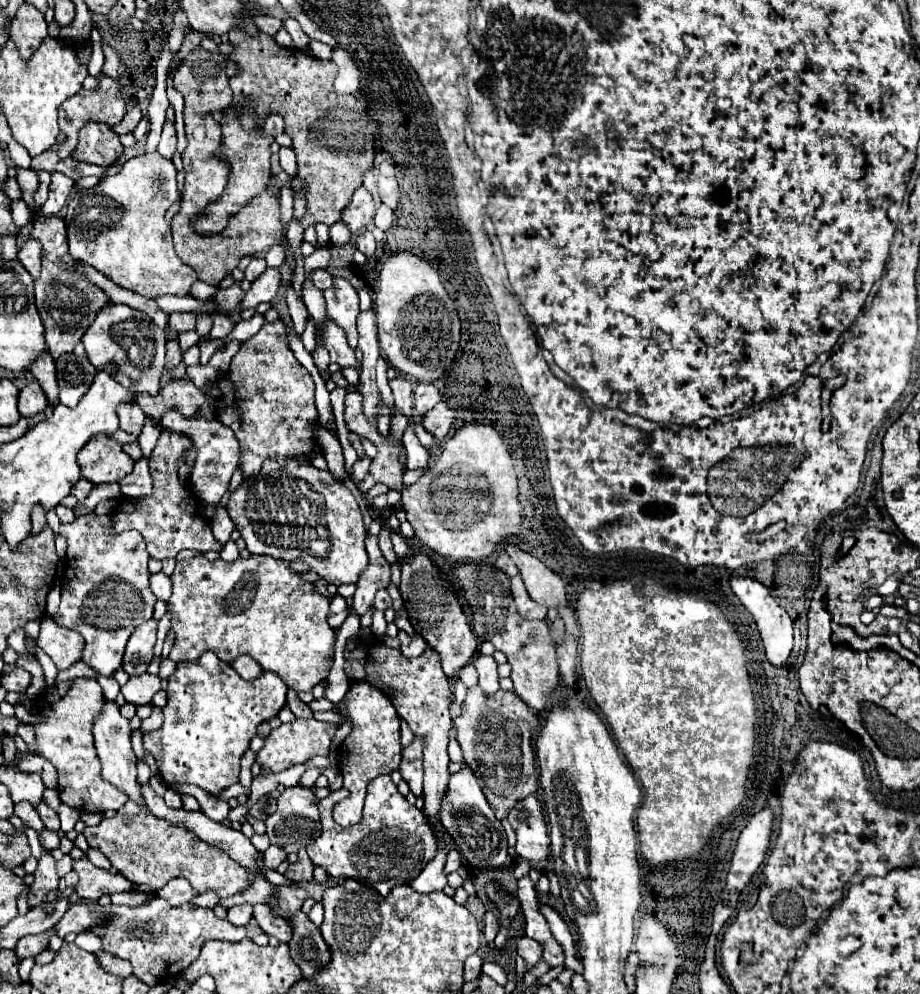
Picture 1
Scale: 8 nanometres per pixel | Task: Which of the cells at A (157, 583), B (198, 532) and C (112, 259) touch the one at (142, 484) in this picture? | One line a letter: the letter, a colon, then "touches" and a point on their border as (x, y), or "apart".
A: apart
B: touches (152, 483)
C: apart

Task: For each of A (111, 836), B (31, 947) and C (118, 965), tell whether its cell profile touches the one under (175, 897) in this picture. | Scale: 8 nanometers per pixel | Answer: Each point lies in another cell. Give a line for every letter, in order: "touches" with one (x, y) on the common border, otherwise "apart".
A: touches (180, 877)
B: apart
C: apart

